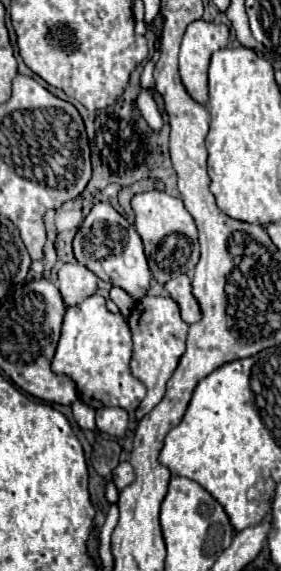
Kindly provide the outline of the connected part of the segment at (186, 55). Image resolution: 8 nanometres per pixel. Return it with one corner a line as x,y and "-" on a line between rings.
199,18
185,30
179,52
179,74
189,96
199,104
207,104
207,68
211,54
225,48
227,44
227,24
215,24

